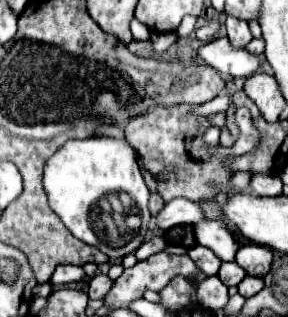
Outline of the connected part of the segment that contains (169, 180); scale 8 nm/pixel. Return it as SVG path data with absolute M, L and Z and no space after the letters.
M176 104L176 106L156 106L148 110L144 116L136 116L126 124L126 140L138 152L138 164L144 174L144 180L152 192L158 192L164 202L174 198L188 198L188 200L214 200L222 192L222 188L230 182L230 168L226 166L226 158L242 156L250 152L256 142L260 140L260 132L254 128L250 112L246 108L236 108L234 118L240 130L238 140L234 146L208 146L204 142L204 132L212 126L206 116L194 116L192 110L196 106L190 104Z

